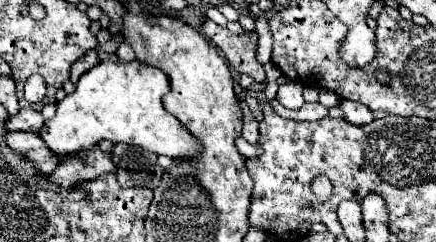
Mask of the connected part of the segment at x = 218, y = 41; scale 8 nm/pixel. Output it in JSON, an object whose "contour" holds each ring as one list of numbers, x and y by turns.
{"contour":[[205,19,201,29,213,41,213,45,223,53,227,63,237,73,247,73,257,83,265,81,263,65,259,65,255,59,255,51,257,51,257,35,255,33,253,33,253,37,233,35,225,27,219,27,217,23,213,23,211,19]]}

